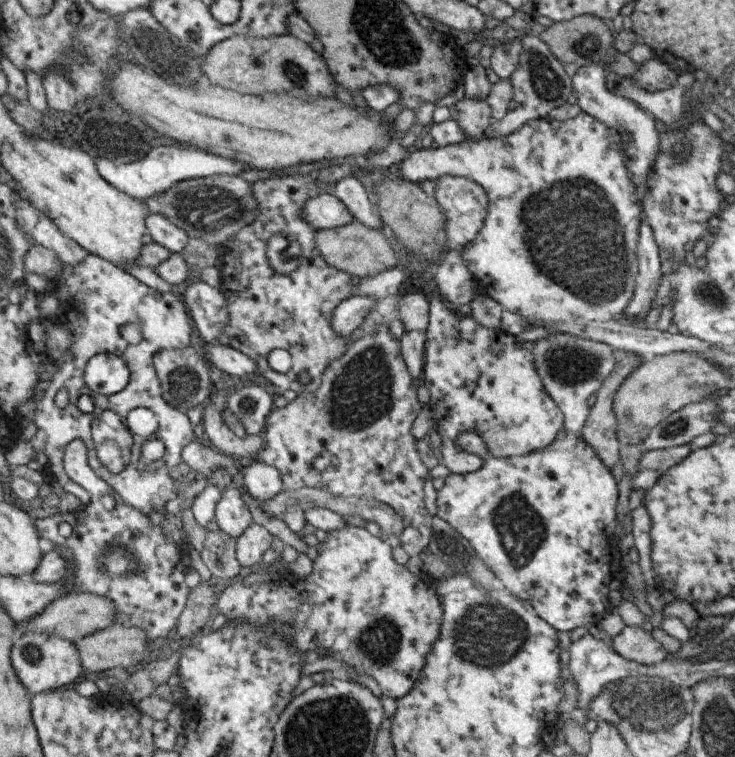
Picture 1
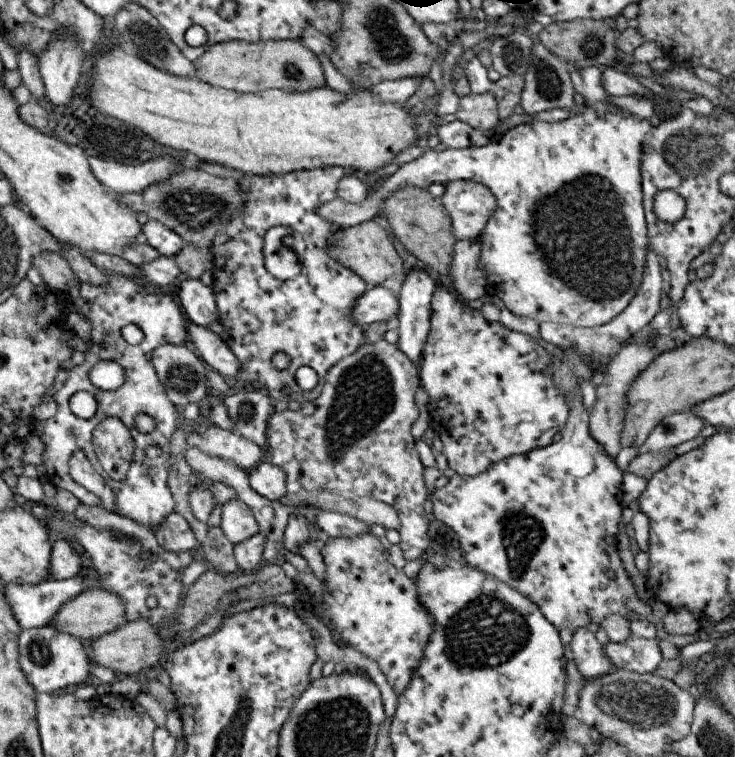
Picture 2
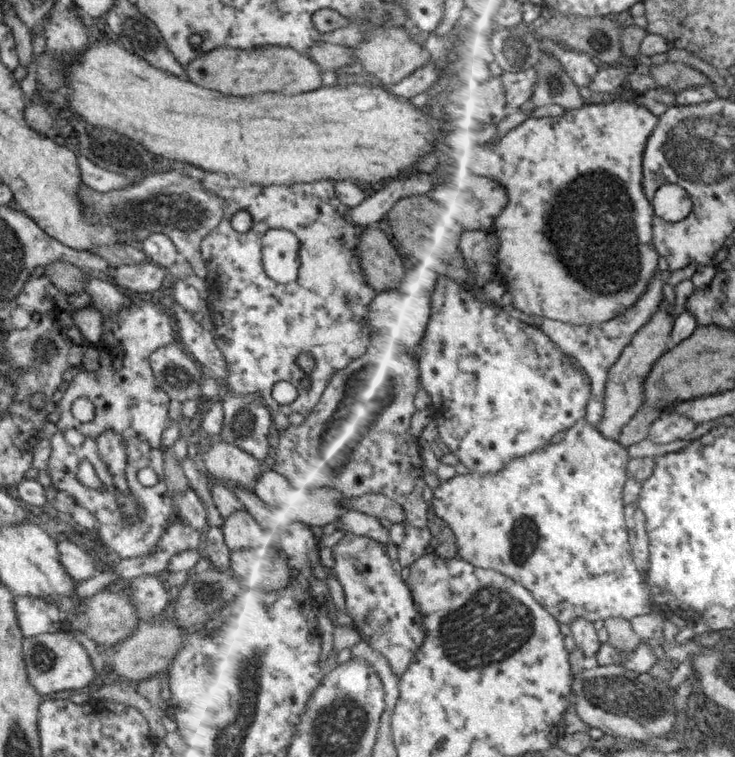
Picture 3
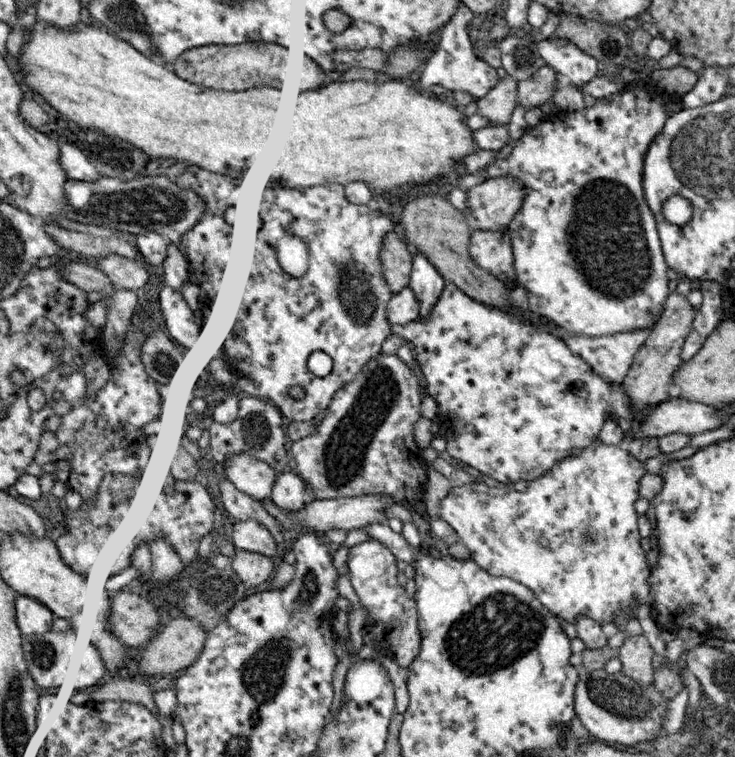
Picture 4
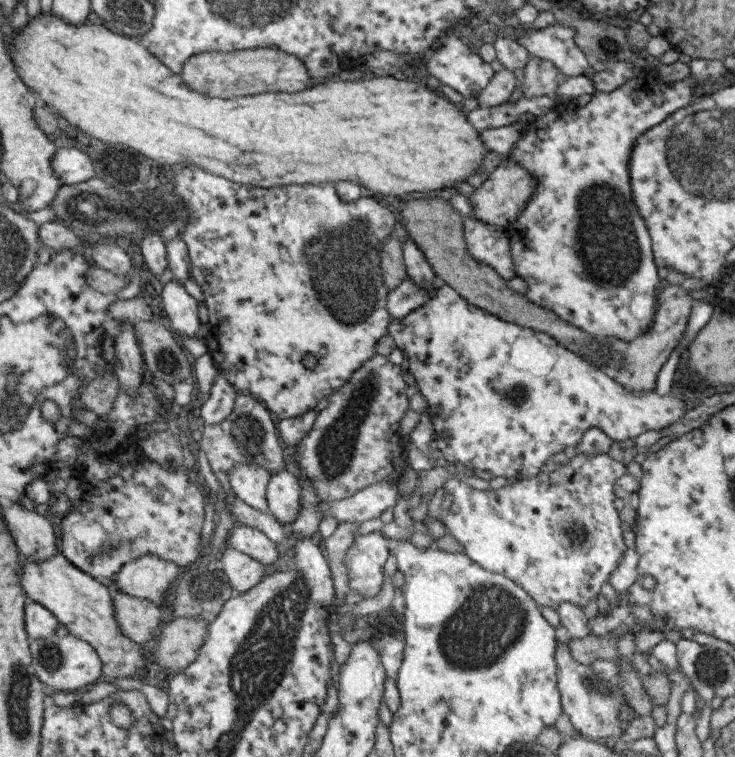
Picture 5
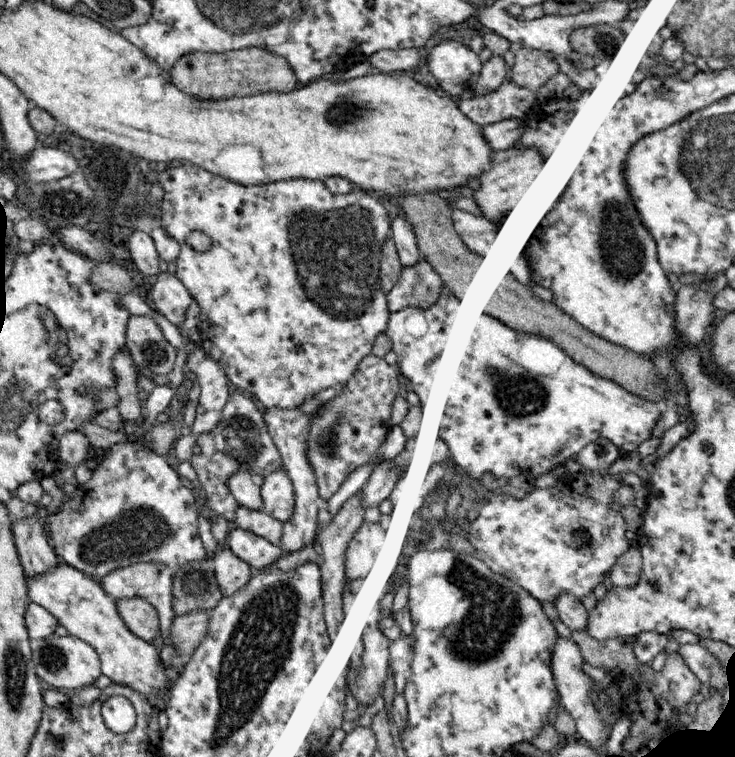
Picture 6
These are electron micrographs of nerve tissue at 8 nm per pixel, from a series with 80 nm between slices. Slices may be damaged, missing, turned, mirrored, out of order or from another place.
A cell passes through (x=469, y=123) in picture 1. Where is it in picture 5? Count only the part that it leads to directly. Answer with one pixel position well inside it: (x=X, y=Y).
(x=498, y=90)

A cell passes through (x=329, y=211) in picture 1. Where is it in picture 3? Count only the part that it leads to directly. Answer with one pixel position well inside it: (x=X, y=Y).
(x=575, y=242)

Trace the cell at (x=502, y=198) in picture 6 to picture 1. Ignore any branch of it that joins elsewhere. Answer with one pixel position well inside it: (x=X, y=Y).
(x=465, y=204)

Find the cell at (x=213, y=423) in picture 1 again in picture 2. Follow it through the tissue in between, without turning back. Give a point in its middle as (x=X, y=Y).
(x=214, y=442)

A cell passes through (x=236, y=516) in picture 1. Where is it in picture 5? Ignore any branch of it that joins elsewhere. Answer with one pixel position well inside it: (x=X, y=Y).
(x=248, y=540)

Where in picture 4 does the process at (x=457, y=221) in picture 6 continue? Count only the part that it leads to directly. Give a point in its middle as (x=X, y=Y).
(x=490, y=249)

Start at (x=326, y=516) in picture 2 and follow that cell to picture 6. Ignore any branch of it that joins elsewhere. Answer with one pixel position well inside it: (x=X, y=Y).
(x=479, y=679)

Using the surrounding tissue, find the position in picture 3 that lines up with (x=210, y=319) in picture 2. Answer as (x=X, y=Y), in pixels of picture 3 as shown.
(x=208, y=323)

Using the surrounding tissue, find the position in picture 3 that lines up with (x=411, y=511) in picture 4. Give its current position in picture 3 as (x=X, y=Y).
(x=403, y=504)

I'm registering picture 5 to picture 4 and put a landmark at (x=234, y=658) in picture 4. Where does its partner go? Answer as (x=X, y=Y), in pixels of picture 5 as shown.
(x=225, y=655)

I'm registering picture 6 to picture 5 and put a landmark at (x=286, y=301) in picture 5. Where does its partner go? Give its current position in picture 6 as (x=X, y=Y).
(x=281, y=299)

